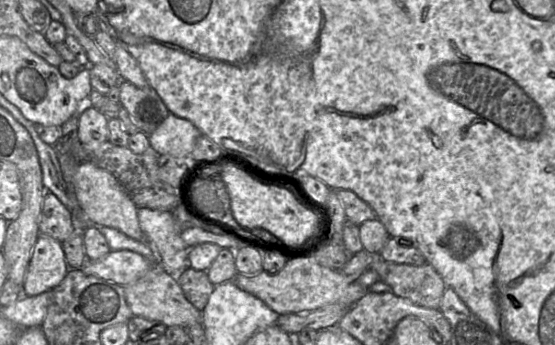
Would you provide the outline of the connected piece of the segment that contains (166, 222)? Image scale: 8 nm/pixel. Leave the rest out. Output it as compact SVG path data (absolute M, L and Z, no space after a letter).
M137 208L137 216L145 241L153 247L160 266L172 275L189 268L189 248L180 237L182 229L172 213Z

